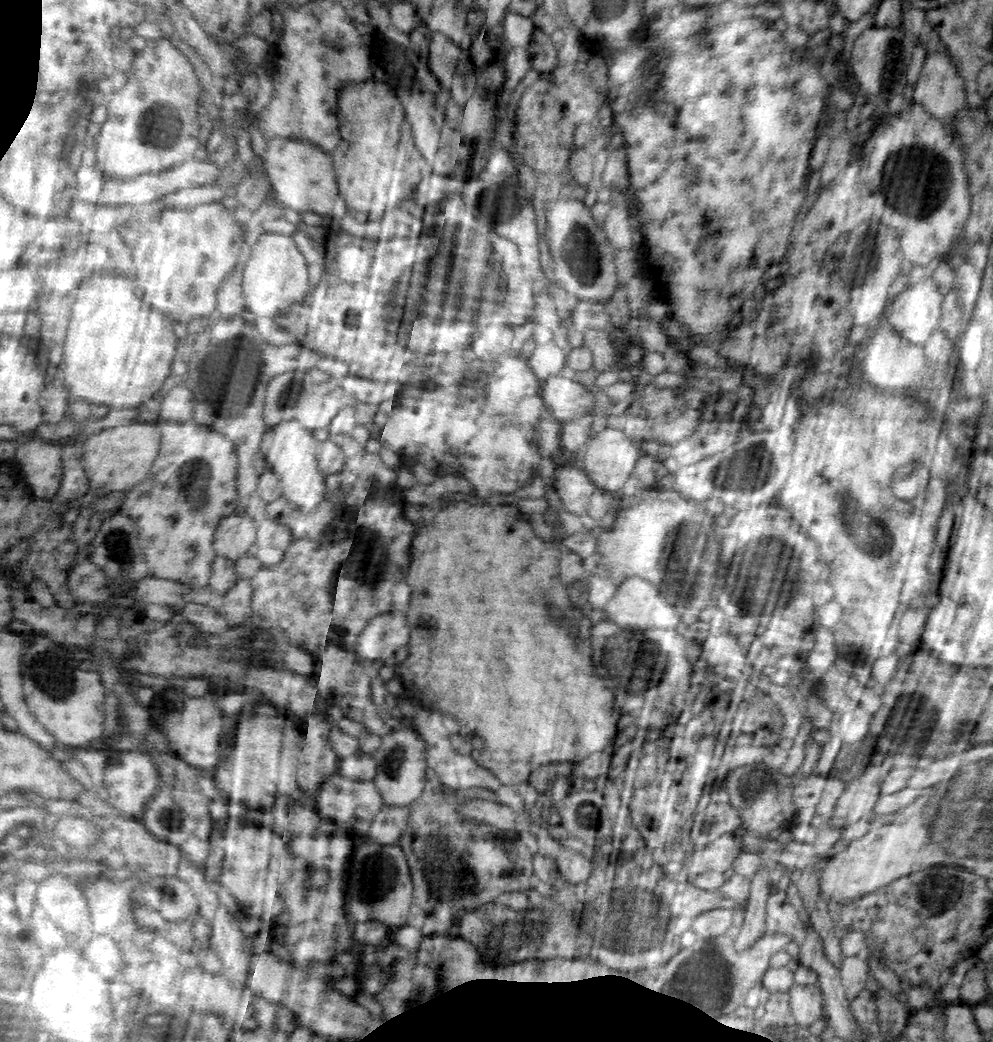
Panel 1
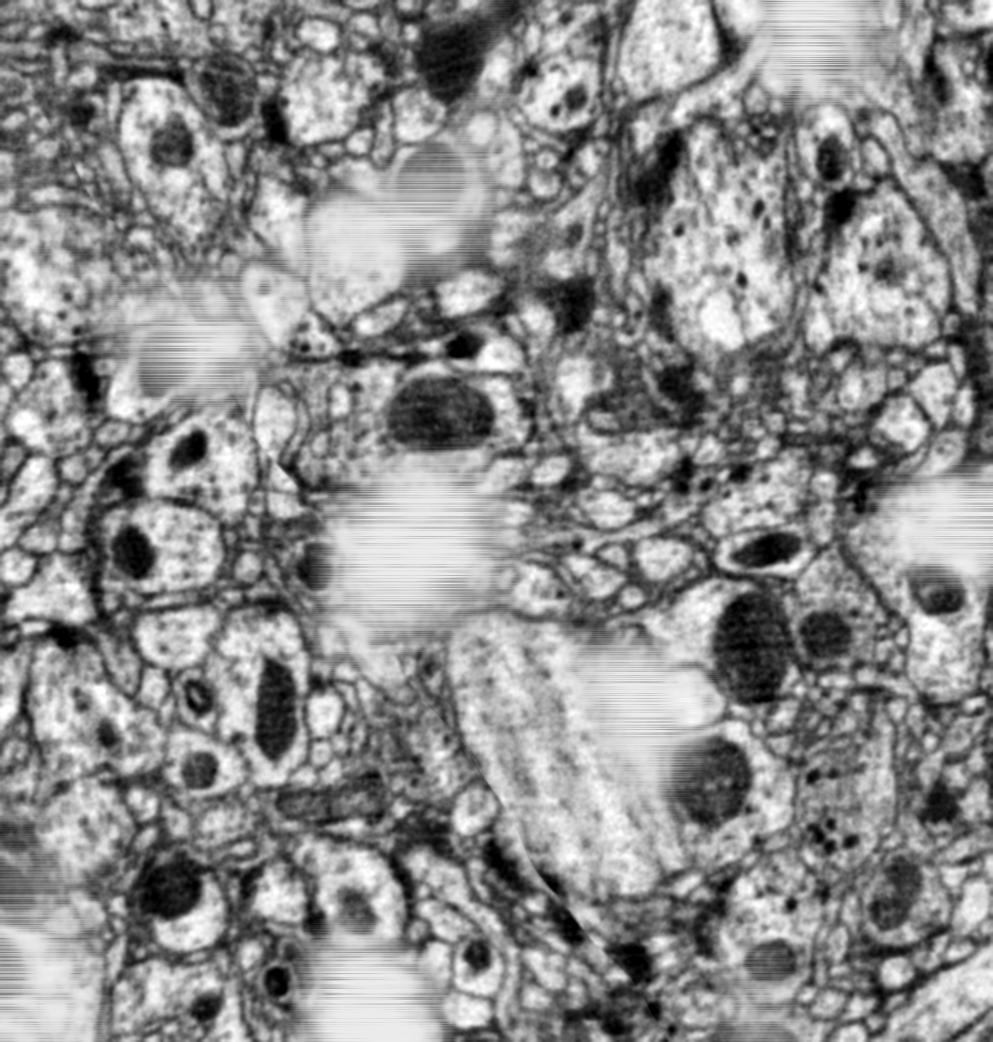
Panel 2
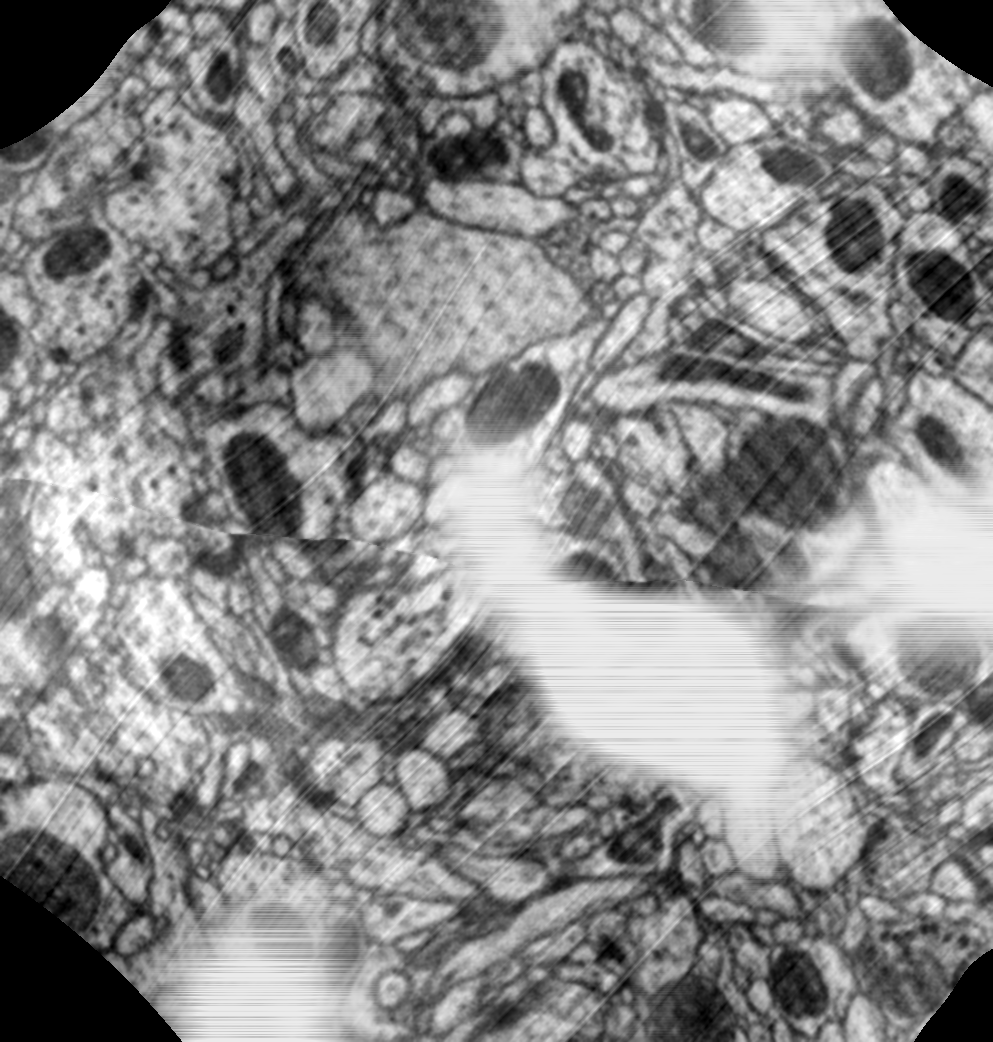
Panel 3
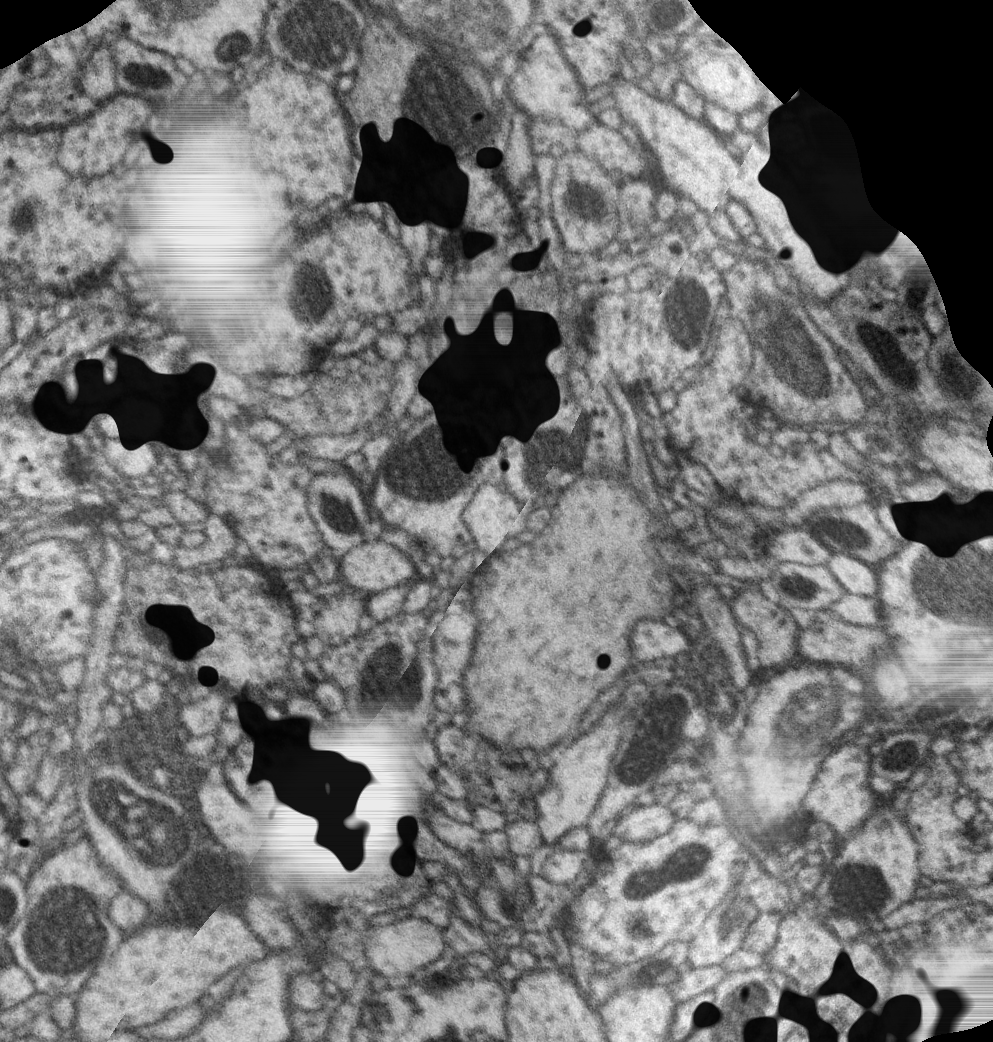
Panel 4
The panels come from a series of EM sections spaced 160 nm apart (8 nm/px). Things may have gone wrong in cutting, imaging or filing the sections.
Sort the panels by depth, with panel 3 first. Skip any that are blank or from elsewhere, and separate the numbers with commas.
3, 4, 2, 1

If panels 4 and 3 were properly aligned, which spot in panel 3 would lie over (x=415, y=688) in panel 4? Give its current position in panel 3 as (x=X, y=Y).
(x=526, y=381)

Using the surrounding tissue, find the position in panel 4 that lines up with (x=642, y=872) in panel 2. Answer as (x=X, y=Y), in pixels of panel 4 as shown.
(x=640, y=464)

